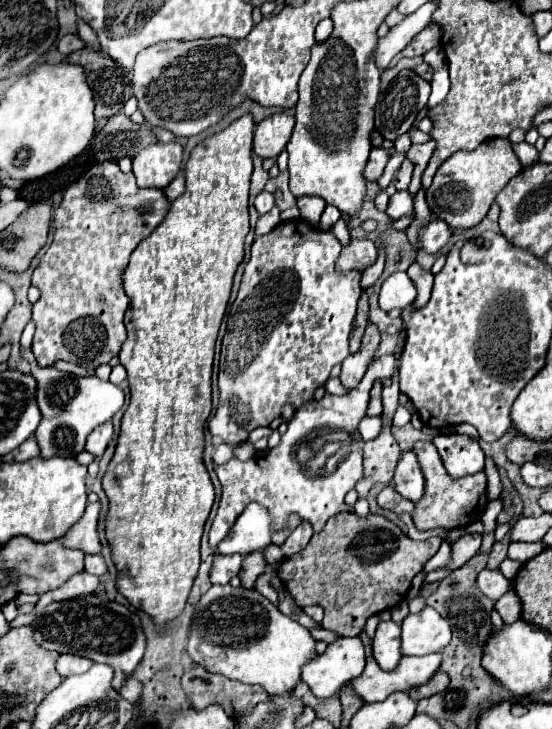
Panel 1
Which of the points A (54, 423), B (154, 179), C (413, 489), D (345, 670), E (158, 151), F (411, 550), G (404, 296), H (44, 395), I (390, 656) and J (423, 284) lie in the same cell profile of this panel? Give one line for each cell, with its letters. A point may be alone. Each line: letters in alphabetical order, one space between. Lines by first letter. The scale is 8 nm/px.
A H
B E
C
D
F
G
I
J

